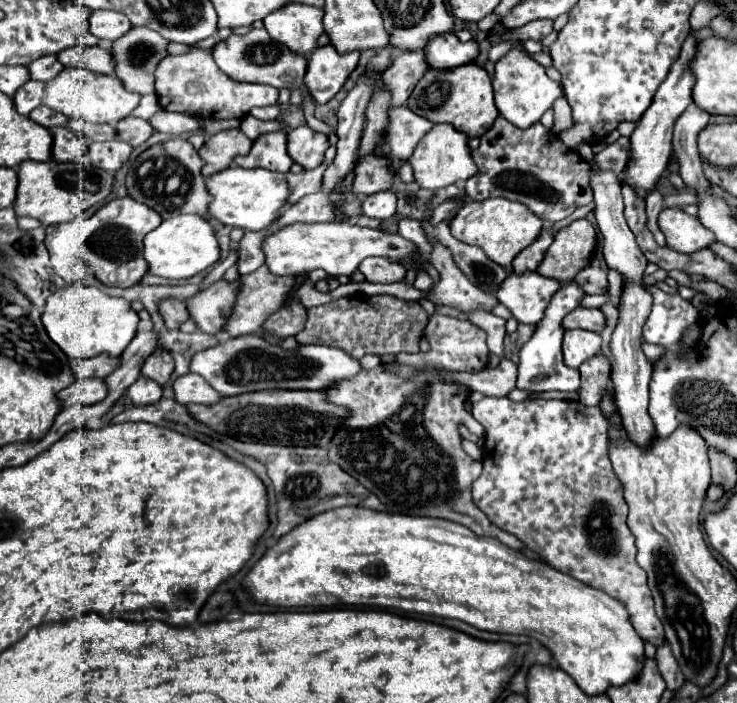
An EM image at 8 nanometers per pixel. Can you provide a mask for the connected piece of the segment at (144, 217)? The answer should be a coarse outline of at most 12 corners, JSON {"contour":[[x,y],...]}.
{"contour":[[131,196],[85,222],[81,256],[105,286],[149,270],[143,238],[159,214]]}

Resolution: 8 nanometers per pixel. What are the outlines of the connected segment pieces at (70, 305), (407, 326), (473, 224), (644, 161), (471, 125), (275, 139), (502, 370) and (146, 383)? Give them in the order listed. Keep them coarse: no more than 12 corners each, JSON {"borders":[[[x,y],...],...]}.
{"borders":[[[71,284],[43,308],[69,358],[115,358],[139,316],[123,298]],[[353,294],[309,308],[299,344],[357,360],[419,352],[419,302]],[[467,200],[457,240],[507,270],[543,220],[521,202]],[[689,32],[631,134],[625,182],[645,198],[663,176],[675,120],[693,102]],[[477,64],[427,70],[407,106],[483,136],[499,116]],[[269,132],[253,142],[241,168],[289,172],[283,132]],[[501,360],[479,374],[449,374],[485,396],[507,396],[515,388],[517,366]],[[141,376],[129,390],[135,406],[155,404],[161,386]]]}

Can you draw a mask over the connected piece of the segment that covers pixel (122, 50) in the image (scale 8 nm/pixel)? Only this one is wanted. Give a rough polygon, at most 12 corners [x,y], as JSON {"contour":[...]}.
{"contour":[[147,26],[115,40],[115,76],[131,92],[155,94],[169,40]]}

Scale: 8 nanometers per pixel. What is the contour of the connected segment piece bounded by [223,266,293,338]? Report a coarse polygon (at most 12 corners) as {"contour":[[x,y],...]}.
{"contour":[[267,266],[241,276],[241,288],[223,326],[237,338],[257,334],[283,306],[291,278]]}

